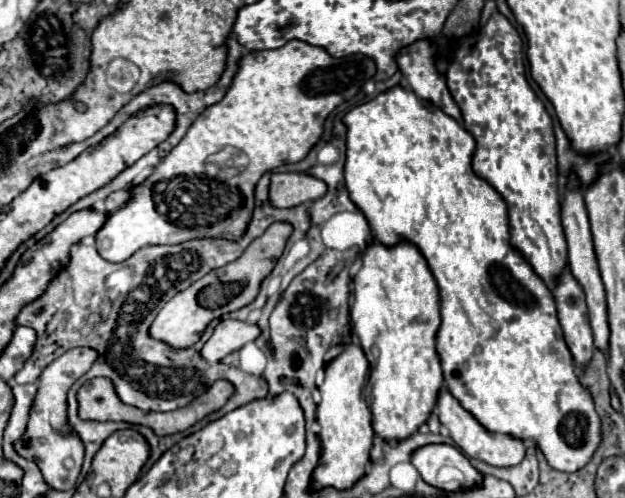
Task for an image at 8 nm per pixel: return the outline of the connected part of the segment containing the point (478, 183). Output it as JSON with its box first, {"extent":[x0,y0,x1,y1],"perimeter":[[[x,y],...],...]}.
{"extent":[345,87,601,473],"perimeter":[[[393,87],[389,91],[379,93],[371,103],[359,105],[353,111],[345,115],[345,125],[347,125],[347,161],[345,161],[345,183],[349,189],[351,201],[361,209],[361,213],[367,217],[371,231],[375,239],[387,247],[393,247],[401,241],[407,241],[415,245],[421,255],[425,257],[437,289],[439,289],[439,307],[441,307],[441,325],[437,331],[437,353],[441,357],[443,373],[445,373],[445,383],[449,393],[465,407],[487,431],[491,433],[505,433],[515,439],[527,441],[531,439],[545,455],[547,463],[563,473],[573,473],[579,471],[589,463],[589,459],[595,455],[597,447],[601,445],[601,419],[595,411],[593,395],[589,389],[585,389],[579,383],[579,377],[575,375],[575,361],[571,357],[571,351],[563,339],[563,331],[557,319],[557,309],[553,295],[545,281],[533,271],[533,267],[527,263],[523,253],[519,253],[511,245],[511,235],[509,235],[509,215],[507,215],[507,203],[503,197],[481,177],[475,175],[471,167],[471,159],[475,153],[475,139],[469,131],[465,131],[453,117],[445,115],[441,109],[433,107],[431,103],[427,105],[425,101],[417,99],[417,95],[411,89],[405,87]]]}

